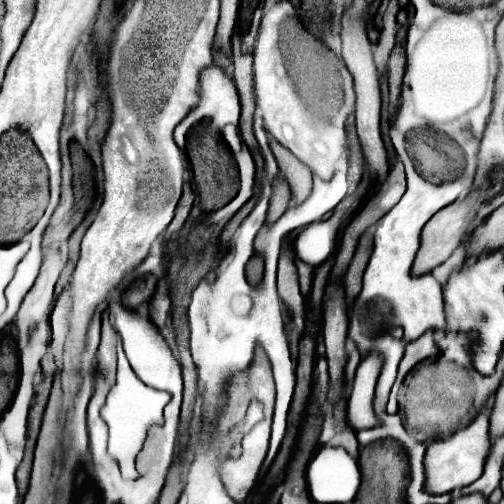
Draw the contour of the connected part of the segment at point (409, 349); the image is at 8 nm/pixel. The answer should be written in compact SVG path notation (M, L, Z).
M426 332L418 340L412 340L406 344L404 362L422 362L427 358L438 356L438 346L434 344L434 332Z

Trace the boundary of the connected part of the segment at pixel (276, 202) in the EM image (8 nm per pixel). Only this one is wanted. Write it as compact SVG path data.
M278 180L278 184L274 186L274 196L270 200L270 208L268 208L268 218L270 224L274 224L282 212L286 212L288 208L288 202L290 202L290 188L286 184L286 180Z

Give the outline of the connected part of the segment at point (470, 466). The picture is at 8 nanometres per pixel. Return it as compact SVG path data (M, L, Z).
M494 394L486 400L482 410L478 412L478 416L468 426L462 426L446 440L434 440L428 446L426 460L424 460L424 464L426 464L426 490L428 492L432 492L432 494L452 492L456 488L464 488L464 486L472 484L474 480L478 480L478 476L482 476L486 458L490 456L490 450L492 450L492 438L490 438L492 404L494 404Z

